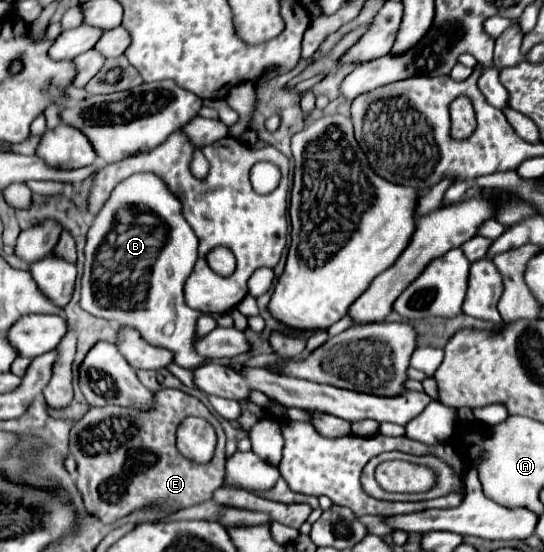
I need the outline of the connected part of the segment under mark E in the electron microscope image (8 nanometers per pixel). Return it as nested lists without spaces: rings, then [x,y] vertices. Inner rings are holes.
[[[171,388],[155,394],[155,408],[151,412],[119,406],[89,408],[89,412],[71,428],[69,450],[77,460],[77,490],[83,496],[85,508],[105,524],[149,504],[189,508],[209,500],[213,492],[223,486],[227,460],[225,434],[217,418],[197,398]],[[187,416],[205,418],[217,432],[217,448],[213,460],[207,464],[183,458],[175,446],[177,426]]]

